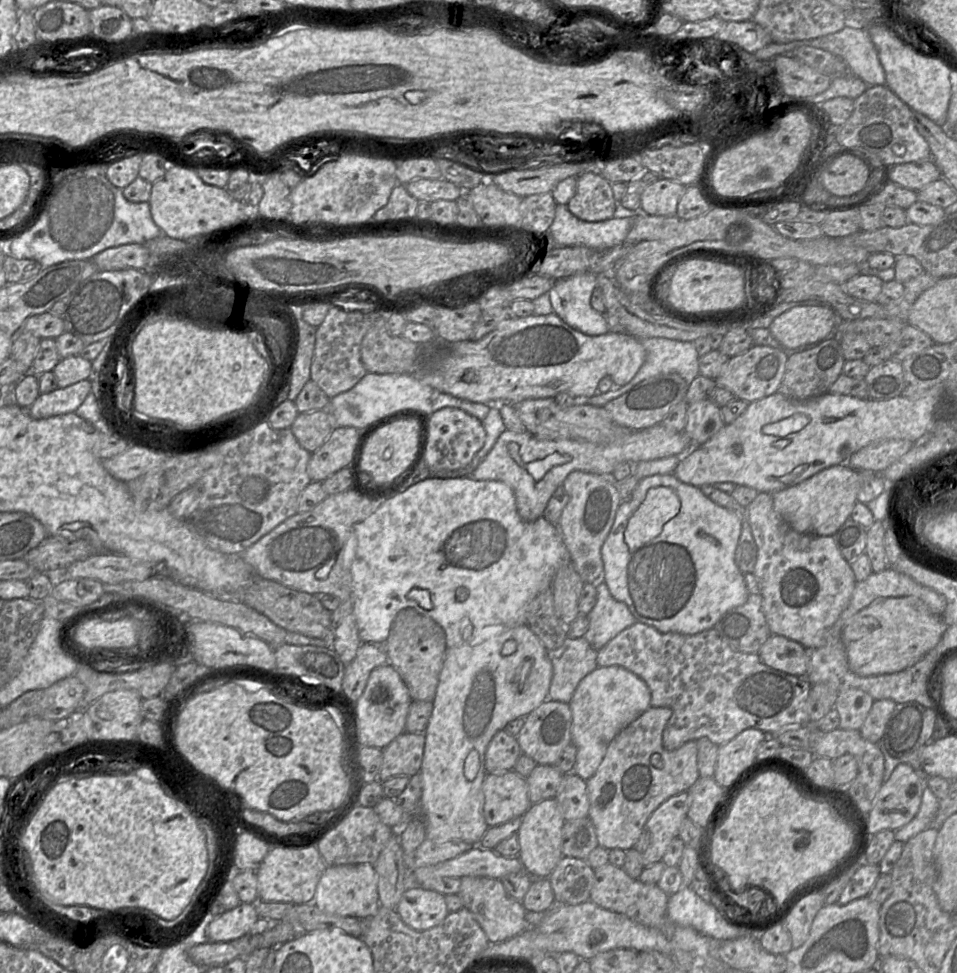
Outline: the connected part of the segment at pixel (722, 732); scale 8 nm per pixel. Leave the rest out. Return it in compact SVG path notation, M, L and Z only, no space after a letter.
M637 621L621 631L597 651L598 666L620 666L640 677L651 691L651 706L668 707L672 715L663 731L663 746L675 750L688 741L706 737L718 746L728 743L742 731L754 728L775 734L786 728L809 723L809 693L812 684L798 677L767 666L758 653L734 650L711 628L697 634L660 632Z

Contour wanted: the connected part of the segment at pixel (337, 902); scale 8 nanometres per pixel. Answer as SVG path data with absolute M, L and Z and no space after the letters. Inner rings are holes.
M372 864L328 866L321 876L312 901L323 912L367 919L380 908L378 877Z

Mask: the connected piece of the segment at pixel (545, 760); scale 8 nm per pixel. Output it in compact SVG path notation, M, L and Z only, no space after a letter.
M547 699L525 717L517 735L522 754L531 757L538 765L555 765L564 749L572 744L572 712L568 703Z

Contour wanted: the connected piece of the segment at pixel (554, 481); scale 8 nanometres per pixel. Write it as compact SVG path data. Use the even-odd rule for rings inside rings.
M662 422L652 427L628 432L626 437L607 445L577 440L545 440L529 433L506 429L493 448L469 475L475 480L495 480L507 484L514 493L520 517L527 522L543 516L549 499L573 471L583 471L611 478L619 463L649 461L690 451L691 441L684 432L667 429Z

